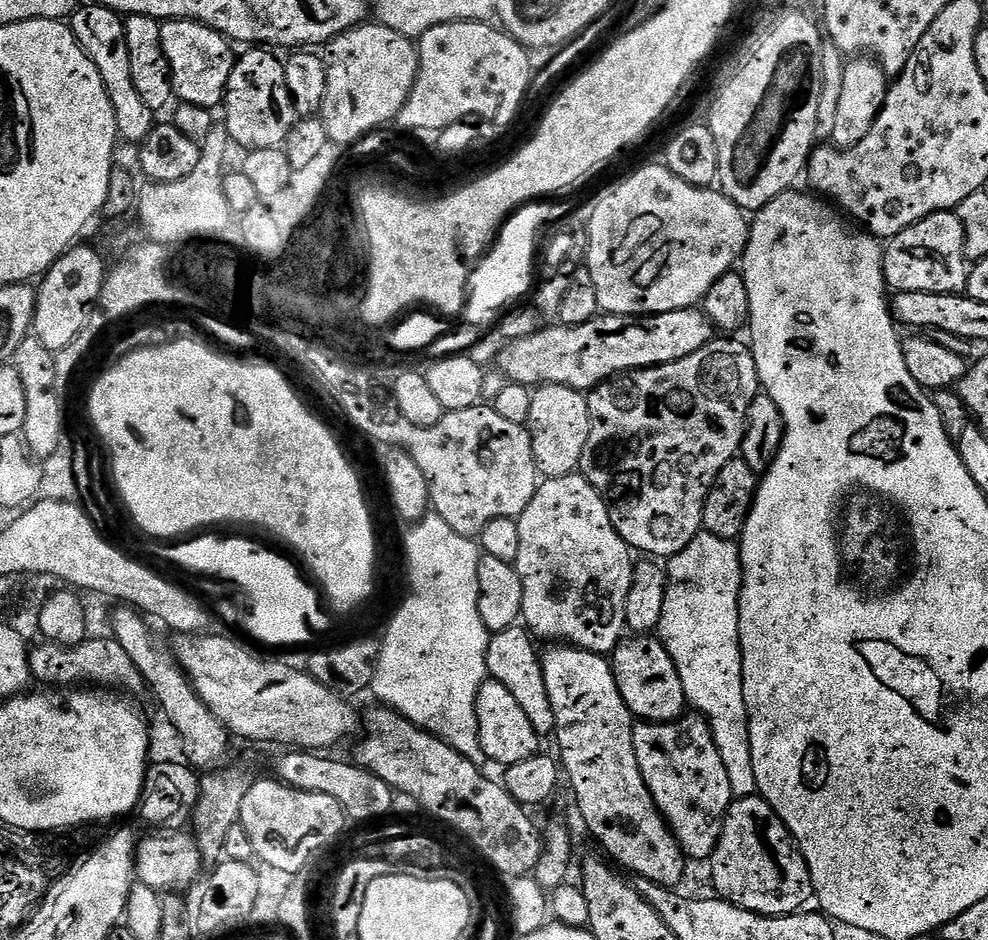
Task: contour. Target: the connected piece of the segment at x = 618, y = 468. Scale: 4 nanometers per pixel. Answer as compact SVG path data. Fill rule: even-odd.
M714 338L702 350L682 358L678 362L659 364L656 368L638 368L634 372L617 374L611 380L596 385L587 393L590 410L590 438L586 442L586 450L580 459L579 471L588 477L591 484L600 489L600 495L608 503L610 522L614 522L614 530L628 543L629 548L652 558L671 558L678 555L702 531L704 526L704 507L706 498L714 486L714 478L726 466L726 462L737 459L744 442L744 431L748 428L748 411L755 396L761 395L762 389L758 378L758 366L754 362L754 354L747 343L738 338ZM600 456L620 456L616 464L600 464Z

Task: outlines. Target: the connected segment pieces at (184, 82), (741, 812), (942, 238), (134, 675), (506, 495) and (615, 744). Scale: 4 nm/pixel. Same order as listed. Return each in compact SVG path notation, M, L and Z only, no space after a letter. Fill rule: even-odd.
M173 20L170 28L180 32L180 37L176 40L176 52L174 48L170 56L175 95L185 104L219 109L226 86L230 82L232 68L238 59L237 53L235 51L232 53L233 45L221 32L215 32L213 28L208 28L197 20Z
M751 795L733 799L724 816L724 829L710 857L715 895L760 916L791 916L813 899L810 870L780 815L759 795Z
M955 211L935 212L887 241L884 250L884 282L893 293L967 293L970 261L964 253L964 231Z
M111 635L94 636L78 645L41 642L42 644L36 649L33 647L28 654L31 675L36 680L42 680L46 686L103 686L108 690L123 690L125 693L143 693L146 685L134 662L130 662L130 654L126 654L126 650L122 650L120 643Z
M484 407L445 411L434 426L396 432L404 440L401 448L413 456L425 478L444 480L434 488L435 515L450 522L458 534L473 538L494 518L519 518L542 483L527 427L495 407Z
M552 646L542 656L543 684L544 692L548 695L548 704L552 707L552 716L556 719L556 744L560 747L558 756L562 761L567 783L568 780L572 783L576 808L580 811L585 826L596 835L597 842L609 852L607 855L617 865L622 864L629 868L636 876L650 878L652 884L675 889L676 883L684 876L684 849L668 827L668 821L660 815L660 810L642 778L632 741L634 717L626 702L622 702L622 694L618 690L618 682L614 682L609 657L598 652L588 652L585 648Z

